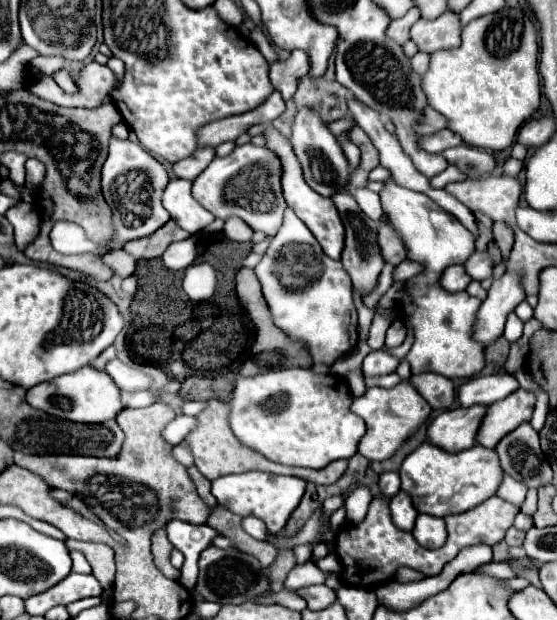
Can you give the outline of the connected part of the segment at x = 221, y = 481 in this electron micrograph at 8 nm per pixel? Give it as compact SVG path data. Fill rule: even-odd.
M246 472L246 474L232 474L232 476L222 476L214 480L212 496L218 500L218 504L226 506L230 512L238 516L256 516L266 522L266 528L272 534L280 534L288 524L290 514L296 510L304 494L304 488L306 488L306 482L302 478L274 476L266 472Z

